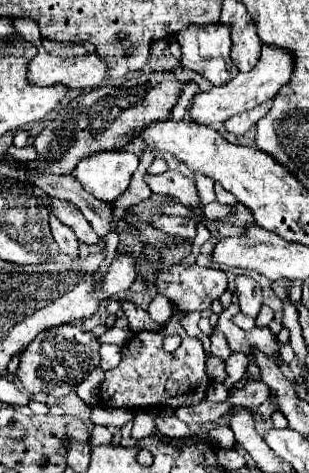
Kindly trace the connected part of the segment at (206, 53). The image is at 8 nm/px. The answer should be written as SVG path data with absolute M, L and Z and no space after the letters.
M191 24L177 34L177 40L183 48L181 64L195 70L203 78L207 78L211 84L215 84L215 86L227 84L227 80L231 80L231 76L235 76L239 72L229 58L229 50L231 50L231 28L229 26L221 26L221 24L195 26L195 24Z

